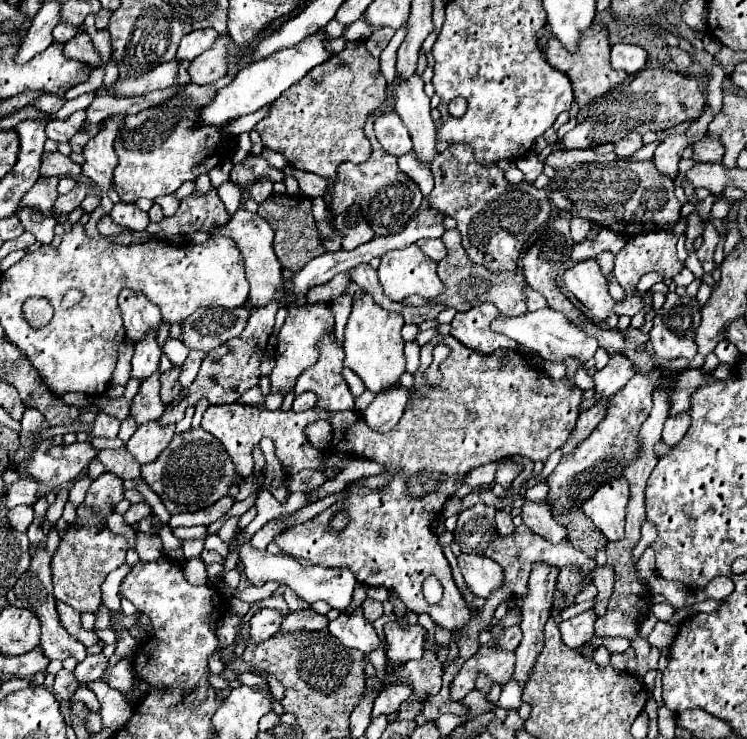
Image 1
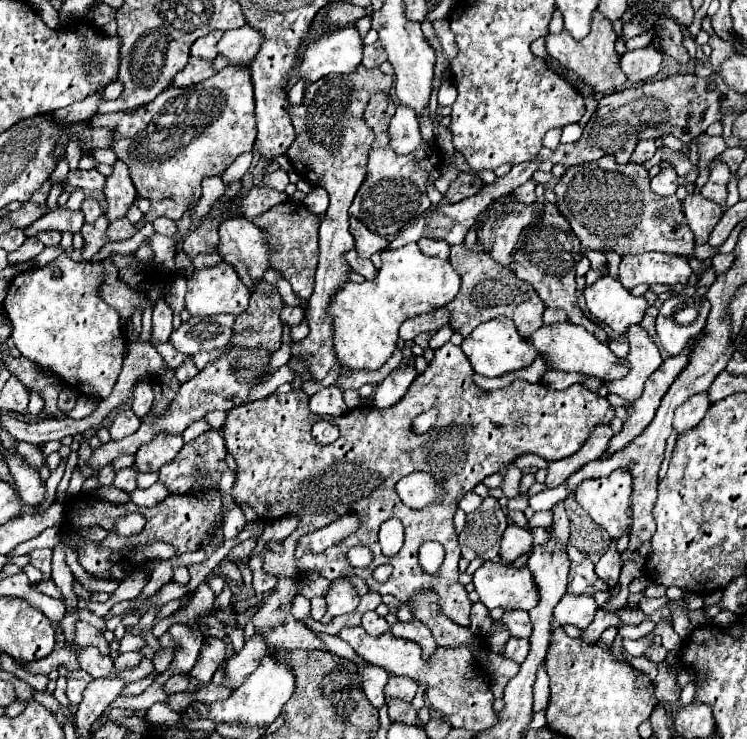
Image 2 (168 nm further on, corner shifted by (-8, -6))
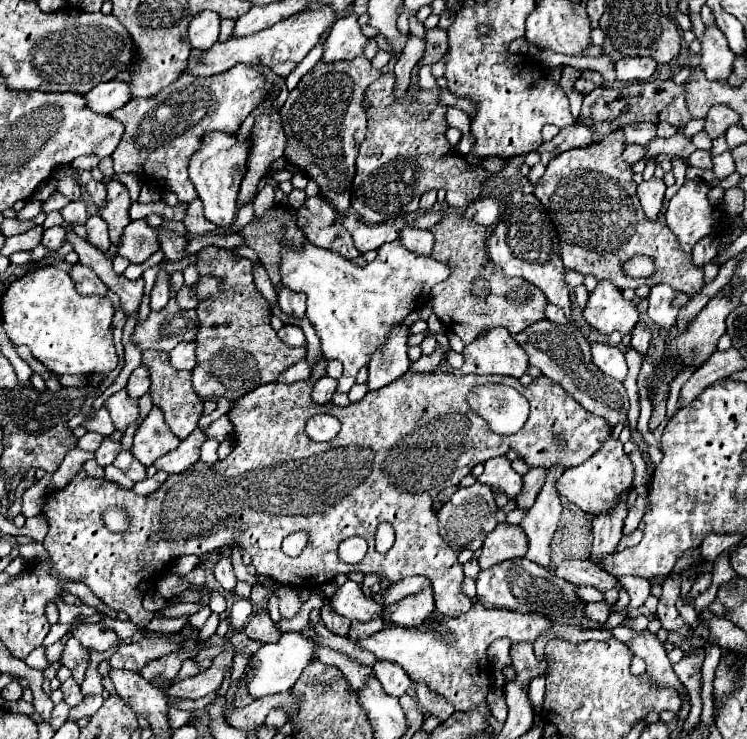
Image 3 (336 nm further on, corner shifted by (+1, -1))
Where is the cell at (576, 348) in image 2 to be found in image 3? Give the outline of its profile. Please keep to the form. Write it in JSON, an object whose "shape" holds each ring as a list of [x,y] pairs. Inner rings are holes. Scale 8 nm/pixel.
{"shape":[[[595,342],[595,344],[591,344],[591,354],[593,354],[593,362],[599,366],[601,372],[605,372],[607,376],[611,376],[619,382],[625,380],[627,362],[625,362],[625,354],[621,348]]]}

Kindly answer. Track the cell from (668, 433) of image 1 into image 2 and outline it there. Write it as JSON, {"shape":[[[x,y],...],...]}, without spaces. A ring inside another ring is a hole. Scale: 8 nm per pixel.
{"shape":[[[698,393],[694,397],[690,397],[682,407],[676,409],[676,415],[674,415],[674,431],[678,435],[690,431],[690,427],[696,427],[704,413],[708,411],[710,407],[710,401],[706,397],[706,393]]]}

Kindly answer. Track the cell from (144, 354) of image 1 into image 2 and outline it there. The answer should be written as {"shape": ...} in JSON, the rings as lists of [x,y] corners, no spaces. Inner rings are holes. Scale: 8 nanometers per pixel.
{"shape":[[[158,301],[152,317],[152,343],[166,343],[172,335],[172,309],[166,301]]]}

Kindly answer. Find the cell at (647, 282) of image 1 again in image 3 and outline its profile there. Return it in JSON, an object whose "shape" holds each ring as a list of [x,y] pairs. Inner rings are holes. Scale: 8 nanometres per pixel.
{"shape":[[[621,130],[605,136],[597,146],[567,150],[555,156],[539,184],[535,186],[535,196],[549,210],[561,242],[561,260],[565,270],[577,270],[581,274],[591,274],[599,282],[611,280],[619,290],[635,290],[643,284],[669,284],[673,290],[687,296],[697,296],[703,282],[703,268],[691,264],[691,254],[685,254],[677,246],[677,236],[663,224],[645,218],[639,198],[637,184],[633,182],[631,166],[621,158],[625,150],[625,136]],[[633,256],[649,256],[657,266],[657,274],[649,278],[629,278],[623,264]]]}

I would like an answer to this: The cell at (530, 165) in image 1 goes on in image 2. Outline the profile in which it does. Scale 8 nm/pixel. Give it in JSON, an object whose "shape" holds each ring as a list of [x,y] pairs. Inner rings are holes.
{"shape":[[[528,179],[522,187],[518,187],[518,189],[514,191],[514,195],[516,195],[516,199],[522,201],[522,203],[532,203],[532,201],[536,201],[534,189],[536,189],[536,181],[534,181],[534,179]]]}

